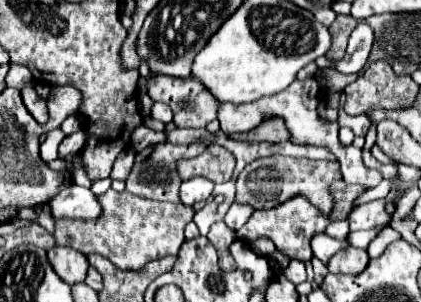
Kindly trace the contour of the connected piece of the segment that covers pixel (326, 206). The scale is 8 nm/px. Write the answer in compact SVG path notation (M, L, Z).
M296 159L292 165L246 165L246 169L238 175L236 181L236 201L248 203L254 209L272 209L282 201L294 197L294 193L302 193L314 203L322 213L330 215L334 201L330 197L330 183L342 177L338 169L338 161L312 161L312 159Z

